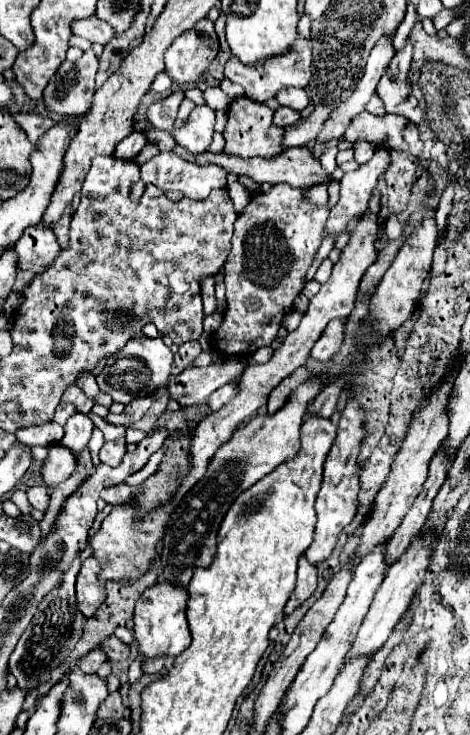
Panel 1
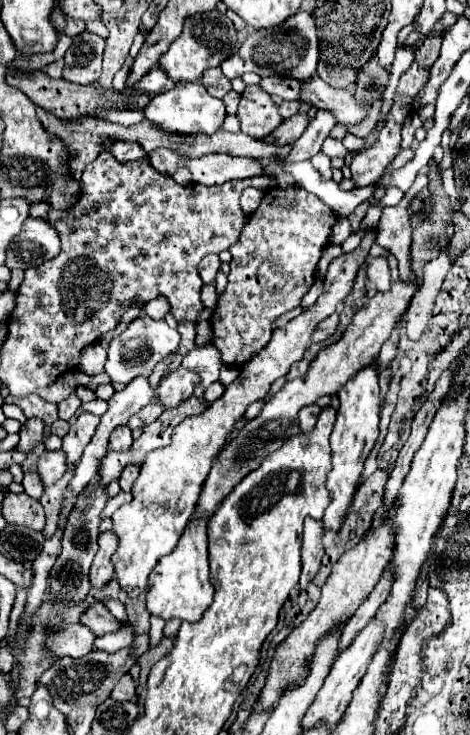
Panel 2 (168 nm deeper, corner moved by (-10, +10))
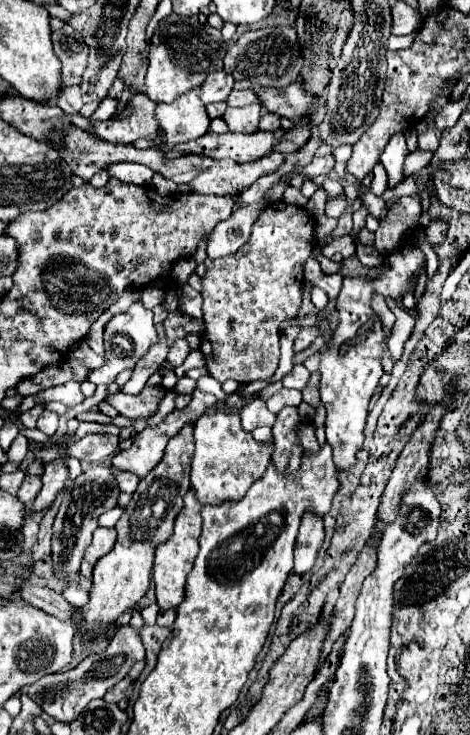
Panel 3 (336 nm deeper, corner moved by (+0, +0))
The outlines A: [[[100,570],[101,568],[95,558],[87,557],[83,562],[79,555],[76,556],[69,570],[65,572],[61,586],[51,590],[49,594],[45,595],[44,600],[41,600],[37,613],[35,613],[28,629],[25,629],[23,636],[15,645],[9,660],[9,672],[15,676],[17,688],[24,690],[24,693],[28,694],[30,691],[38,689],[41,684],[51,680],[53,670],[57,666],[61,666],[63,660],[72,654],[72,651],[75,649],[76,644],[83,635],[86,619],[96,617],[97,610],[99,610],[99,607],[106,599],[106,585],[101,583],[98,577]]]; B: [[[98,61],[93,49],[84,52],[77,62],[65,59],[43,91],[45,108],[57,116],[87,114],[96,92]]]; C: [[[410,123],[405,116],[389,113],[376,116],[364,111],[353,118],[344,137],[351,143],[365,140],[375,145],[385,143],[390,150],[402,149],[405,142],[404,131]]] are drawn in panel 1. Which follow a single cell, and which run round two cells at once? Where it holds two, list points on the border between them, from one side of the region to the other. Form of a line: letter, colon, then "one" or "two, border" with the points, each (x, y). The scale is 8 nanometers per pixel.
A: two, border (82, 561), (76, 573), (74, 591), (76, 607), (85, 619)
B: one
C: one

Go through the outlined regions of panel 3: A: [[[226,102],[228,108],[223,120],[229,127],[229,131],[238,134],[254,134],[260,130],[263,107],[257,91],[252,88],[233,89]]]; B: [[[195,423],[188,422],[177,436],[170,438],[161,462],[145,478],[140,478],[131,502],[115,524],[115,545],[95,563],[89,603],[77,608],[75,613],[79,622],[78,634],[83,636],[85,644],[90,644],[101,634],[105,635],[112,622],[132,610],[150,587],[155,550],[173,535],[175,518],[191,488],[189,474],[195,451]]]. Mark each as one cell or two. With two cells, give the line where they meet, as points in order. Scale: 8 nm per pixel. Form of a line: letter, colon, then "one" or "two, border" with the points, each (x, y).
A: two, border (261, 105), (257, 102), (252, 102), (248, 105), (228, 107)
B: one

